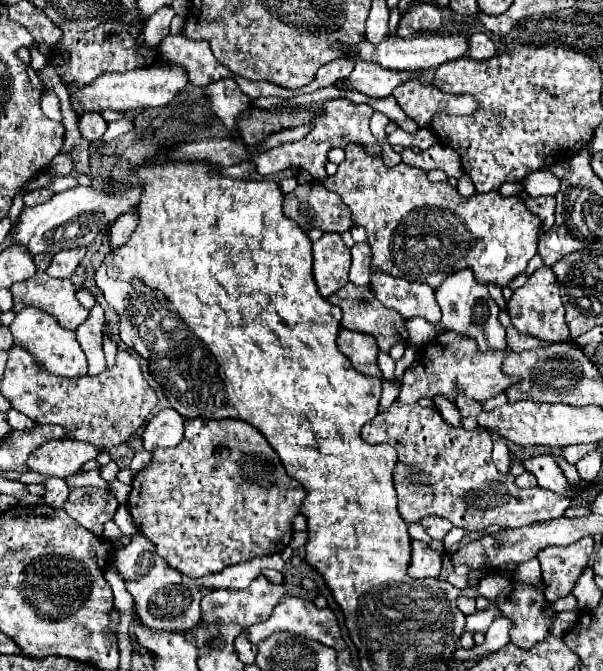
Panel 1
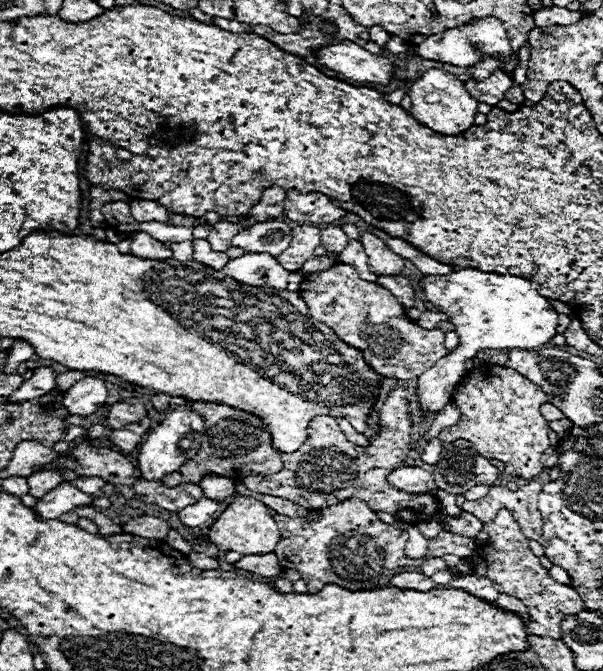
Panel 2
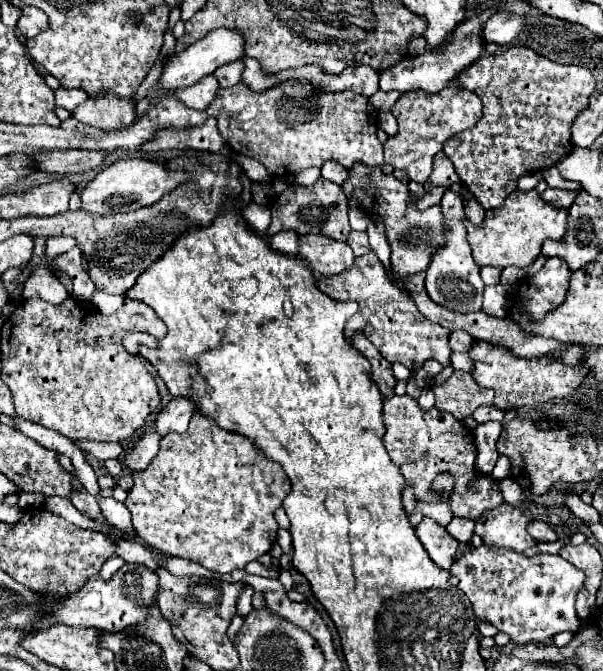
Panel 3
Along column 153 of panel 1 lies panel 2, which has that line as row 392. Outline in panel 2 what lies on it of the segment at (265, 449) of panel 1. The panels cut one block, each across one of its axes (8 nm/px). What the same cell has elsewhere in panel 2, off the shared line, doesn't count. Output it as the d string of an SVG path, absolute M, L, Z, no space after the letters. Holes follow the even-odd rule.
M484 364L480 368L470 370L468 384L460 386L460 390L452 394L452 400L458 404L458 408L462 412L462 420L456 426L440 432L438 438L442 440L442 444L464 438L464 440L472 442L482 456L496 458L504 464L512 464L514 470L518 472L518 476L524 480L534 480L536 476L542 474L544 468L540 464L540 458L550 448L550 442L548 442L548 422L542 418L542 414L538 410L540 410L540 404L550 402L550 398L536 384L532 384L530 380L526 380L522 374L518 374L512 368Z

